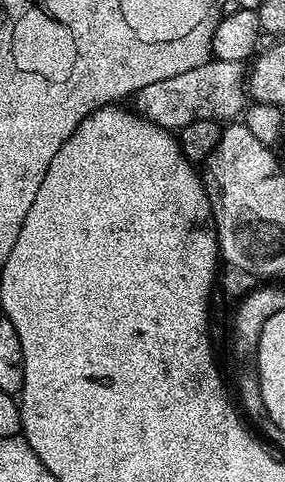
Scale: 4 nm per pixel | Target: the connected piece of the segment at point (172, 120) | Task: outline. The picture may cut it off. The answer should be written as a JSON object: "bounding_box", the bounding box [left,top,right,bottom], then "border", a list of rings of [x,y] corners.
{"bounding_box":[132,58,244,129],"border":[[[211,58],[204,65],[196,65],[196,69],[188,69],[188,73],[179,73],[176,77],[146,85],[133,96],[132,105],[141,117],[152,121],[157,127],[167,129],[177,129],[192,125],[192,121],[205,119],[230,121],[237,116],[234,114],[238,110],[239,114],[244,107],[244,102],[242,103],[241,97],[238,96],[238,78],[241,75],[243,78],[243,64]]]}

